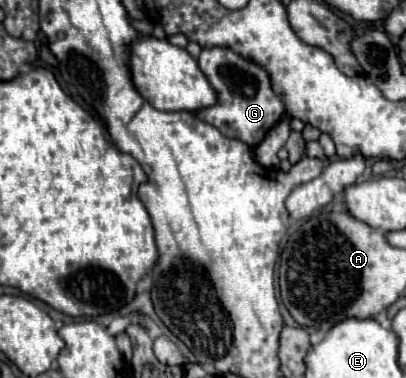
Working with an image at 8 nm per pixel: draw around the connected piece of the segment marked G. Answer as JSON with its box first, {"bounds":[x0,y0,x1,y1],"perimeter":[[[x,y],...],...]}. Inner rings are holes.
{"bounds":[194,47,284,147],"perimeter":[[[226,47],[202,49],[198,57],[198,67],[216,89],[218,109],[200,109],[194,115],[200,121],[214,125],[224,137],[238,139],[250,147],[260,145],[266,133],[284,117],[282,99],[272,91],[268,73],[254,61],[248,61]]]}

